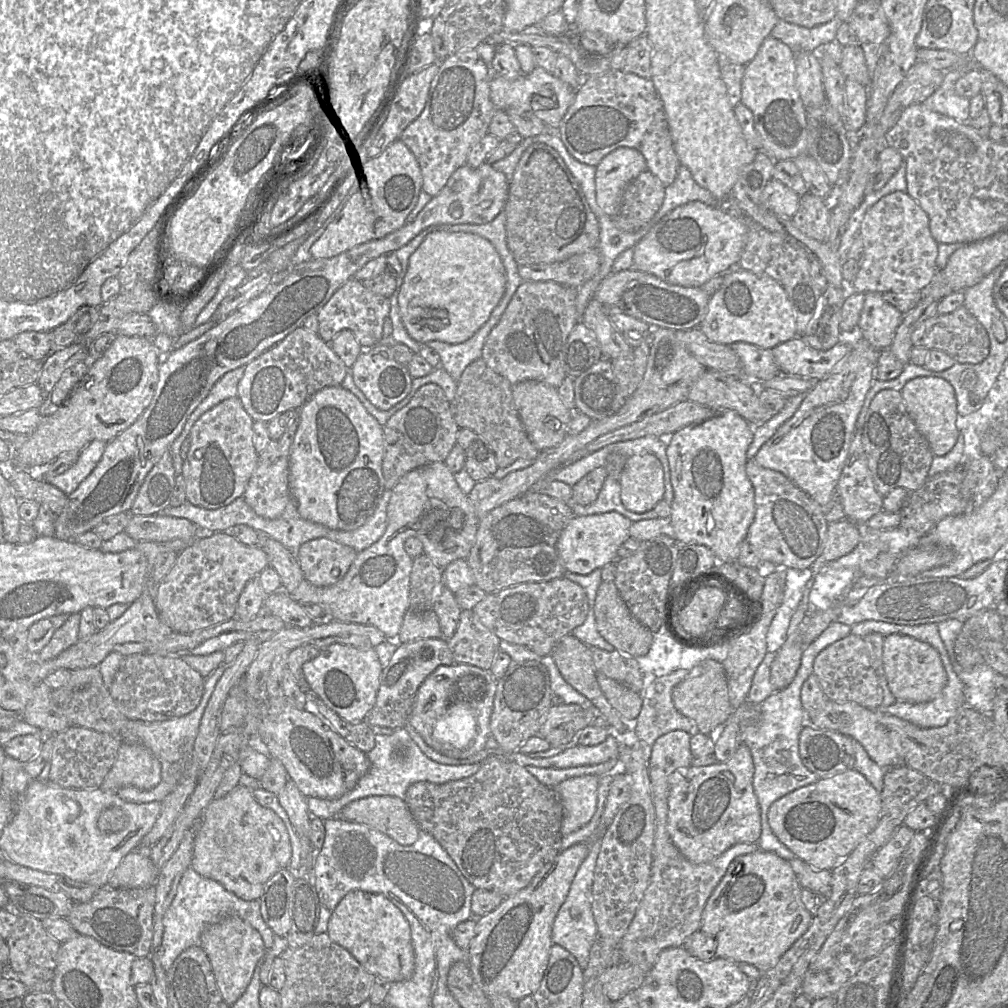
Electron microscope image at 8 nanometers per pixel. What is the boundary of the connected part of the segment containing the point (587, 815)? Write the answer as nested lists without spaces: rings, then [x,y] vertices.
[[[590,774],[564,780],[553,787],[563,807],[562,837],[582,828],[592,819],[597,808],[599,780],[599,776]]]

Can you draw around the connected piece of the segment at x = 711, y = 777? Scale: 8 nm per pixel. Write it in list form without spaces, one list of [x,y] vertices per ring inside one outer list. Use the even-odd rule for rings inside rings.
[[[740,744],[727,762],[699,767],[691,765],[669,776],[667,830],[672,843],[689,862],[696,865],[709,863],[736,844],[757,844],[761,836],[761,811],[753,788],[754,770],[749,747]]]

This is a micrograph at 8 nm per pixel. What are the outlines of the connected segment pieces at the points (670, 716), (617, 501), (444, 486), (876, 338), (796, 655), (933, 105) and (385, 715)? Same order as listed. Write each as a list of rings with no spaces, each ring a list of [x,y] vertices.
[[[679,669],[668,675],[647,681],[642,692],[643,704],[641,711],[632,723],[632,735],[635,735],[641,743],[651,747],[660,736],[674,730],[686,731],[691,736],[700,733],[697,731],[695,722],[678,712],[672,701],[674,687],[682,682],[689,672],[686,669]]]
[[[607,476],[598,494],[597,499],[587,506],[572,505],[574,515],[594,515],[607,512],[617,512],[632,522],[658,518],[652,509],[648,512],[637,514],[627,510],[621,502],[620,483],[617,479]]]
[[[432,462],[405,474],[392,489],[387,519],[388,525],[382,537],[357,554],[343,579],[328,587],[317,587],[303,580],[291,594],[292,598],[300,604],[321,605],[329,619],[374,626],[385,634],[387,640],[396,640],[410,605],[410,575],[414,559],[405,551],[405,541],[410,537],[418,538],[422,542],[423,553],[438,567],[444,569],[457,559],[467,559],[475,543],[481,519],[468,496],[458,486],[454,473],[444,462]]]
[[[867,292],[857,330],[871,347],[882,351],[890,348],[903,316],[882,294]]]
[[[814,576],[807,582],[802,600],[793,614],[787,630],[787,639],[777,651],[771,665],[770,681],[775,691],[788,687],[800,667],[801,656],[808,645],[804,645],[800,637],[799,624],[808,609],[809,592],[814,584]]]
[[[971,60],[971,65],[964,69],[949,69],[945,71],[944,79],[939,88],[922,104],[928,109],[951,117],[958,122],[968,123],[970,99],[956,93],[956,82],[969,69],[982,67]]]
[[[422,639],[398,644],[390,662],[383,668],[374,707],[364,722],[371,727],[404,728],[408,723],[418,688],[439,666],[455,664],[448,642],[443,639]]]

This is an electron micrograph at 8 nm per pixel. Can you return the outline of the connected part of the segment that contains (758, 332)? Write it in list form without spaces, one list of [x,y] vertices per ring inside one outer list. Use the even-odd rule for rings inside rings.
[[[739,267],[723,276],[722,286],[710,297],[706,315],[699,326],[711,342],[724,345],[744,342],[772,349],[797,336],[795,310],[779,282]]]

